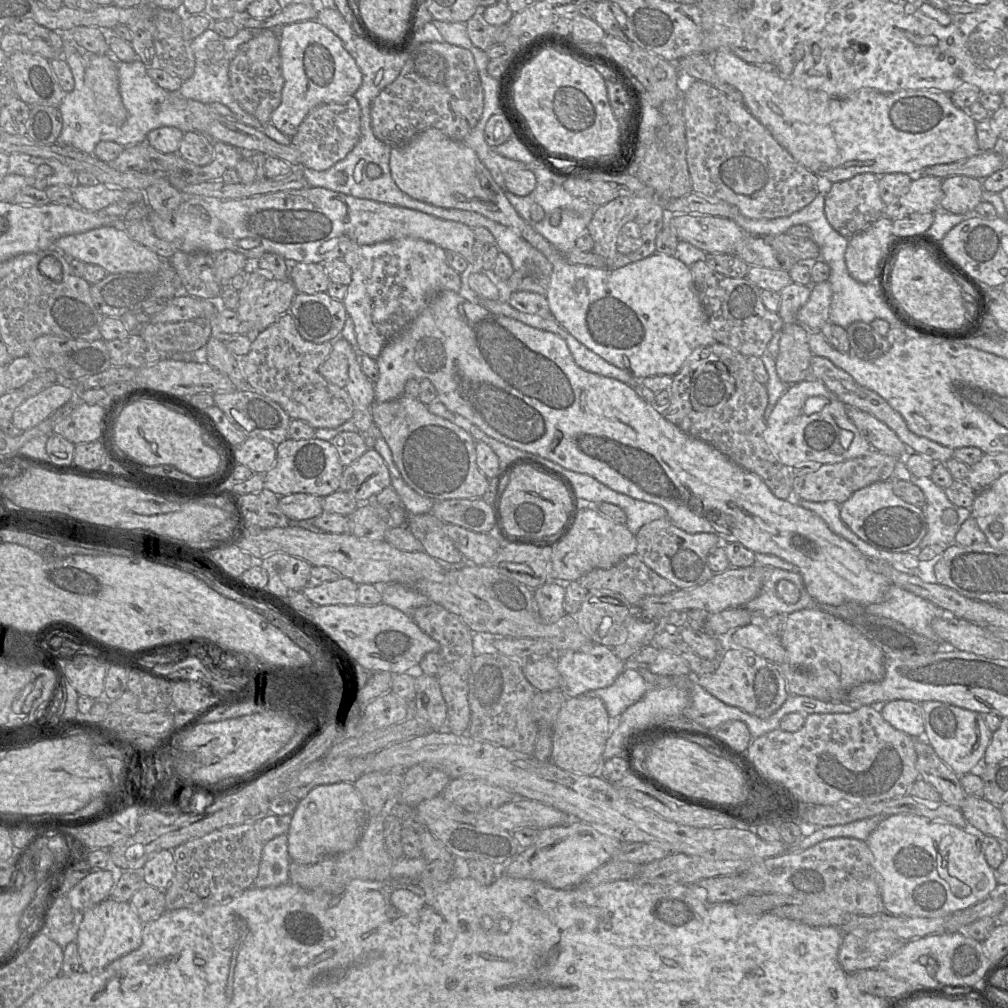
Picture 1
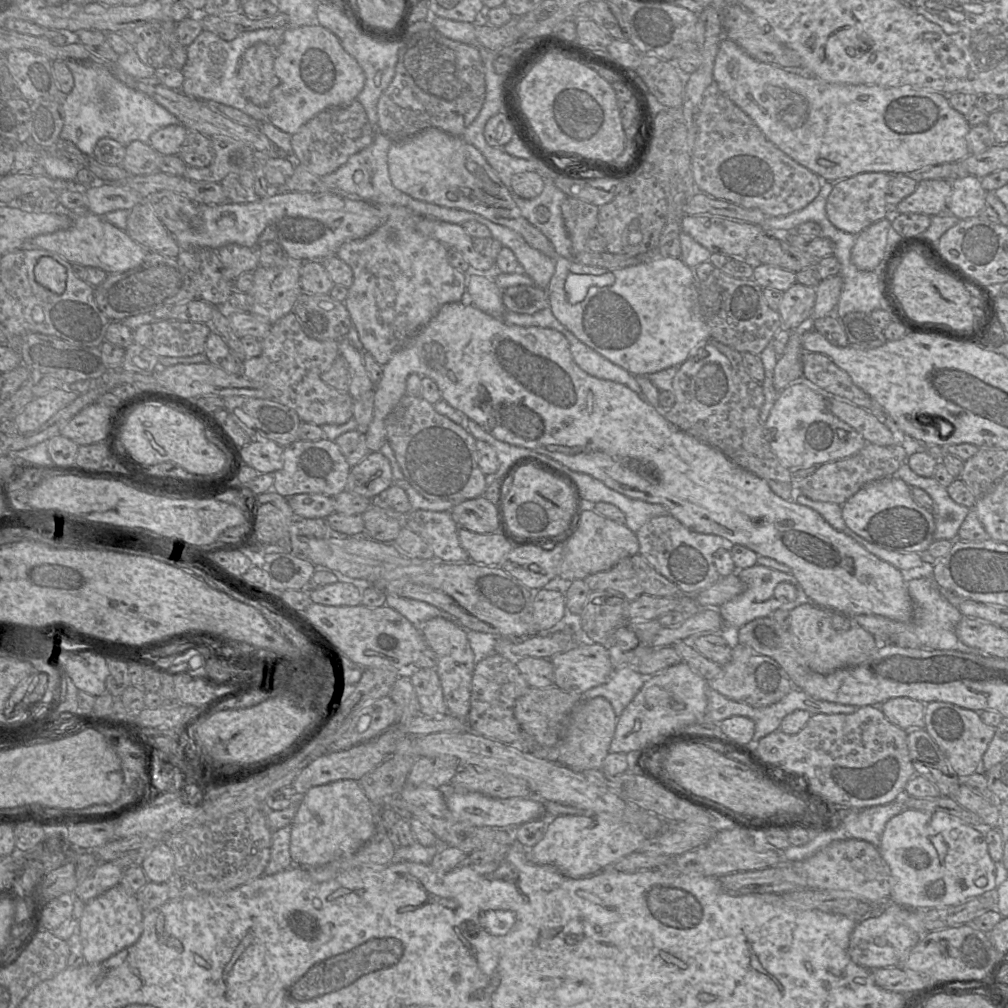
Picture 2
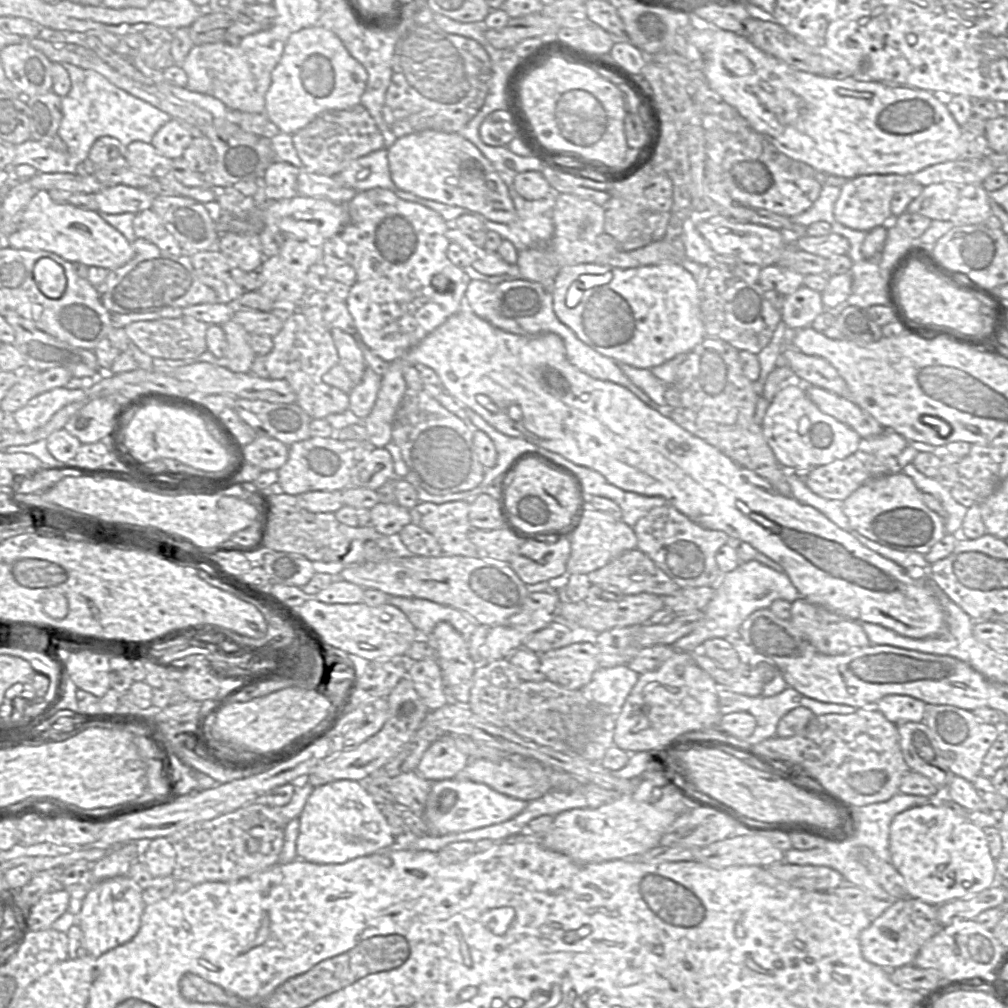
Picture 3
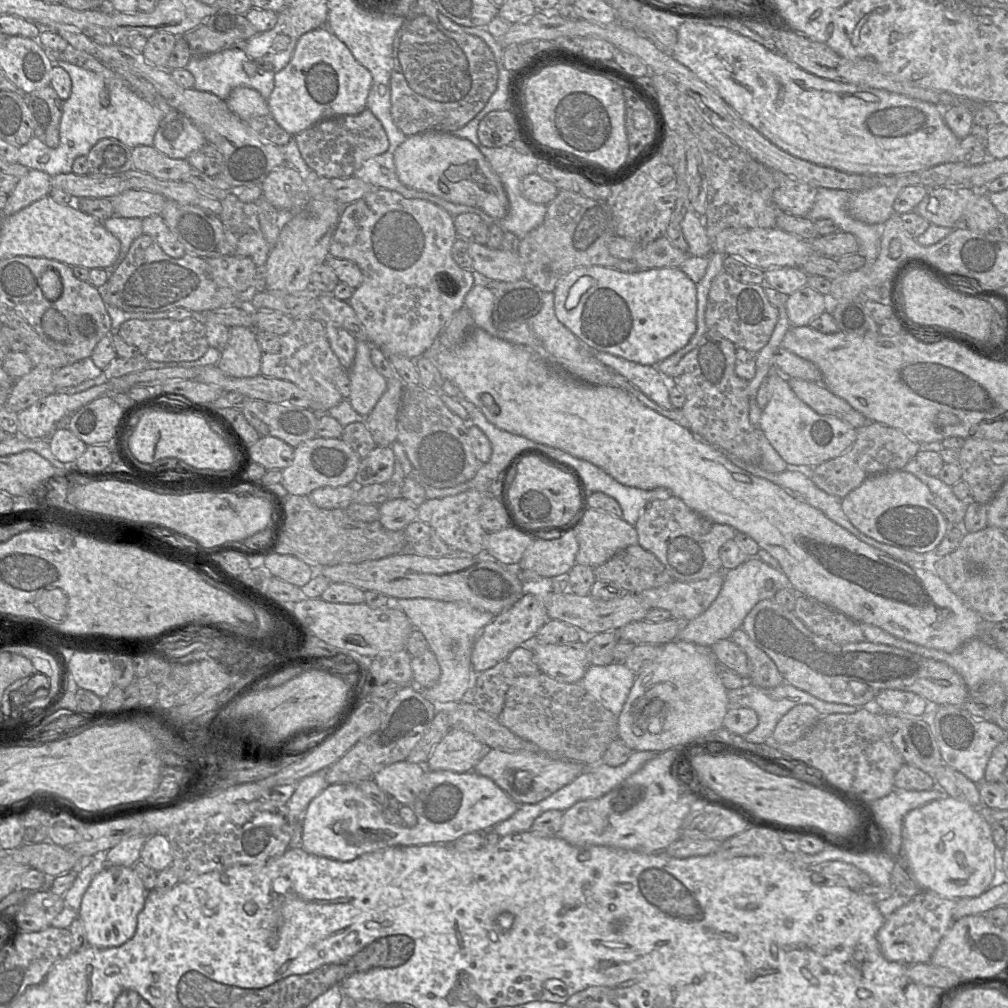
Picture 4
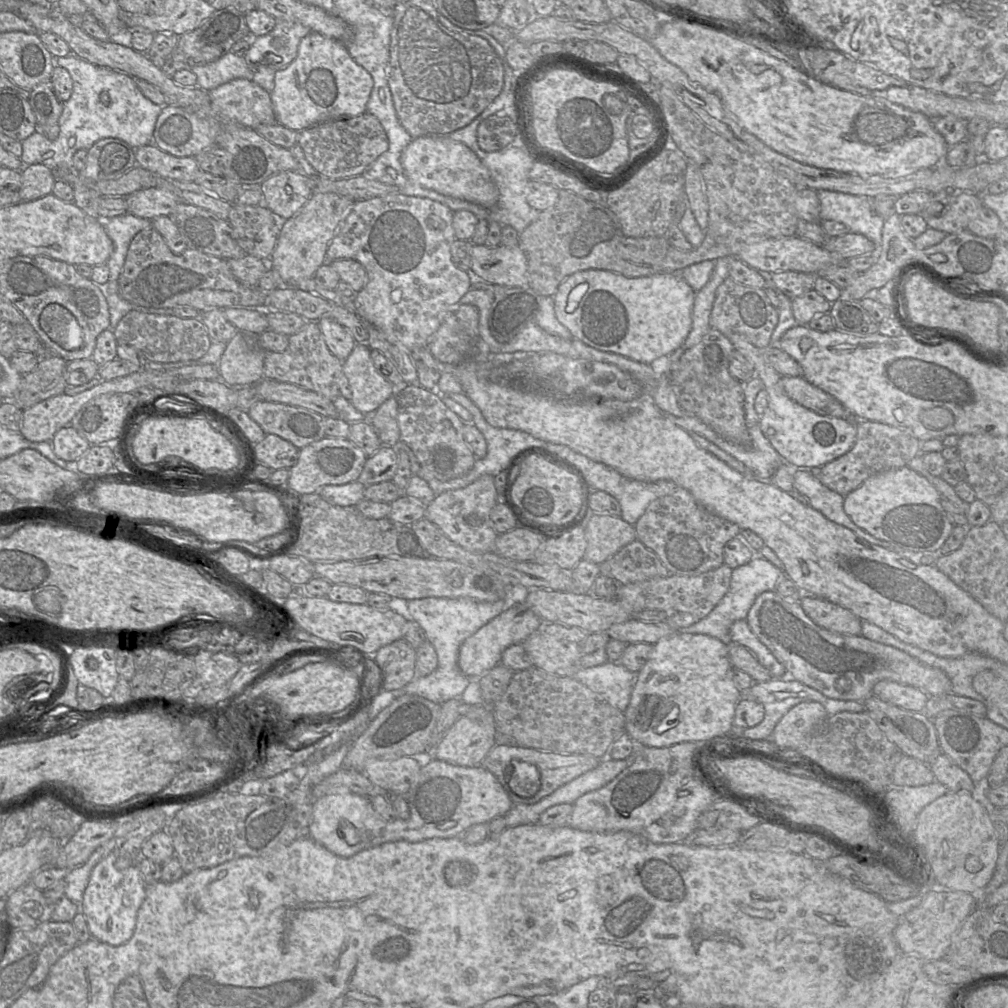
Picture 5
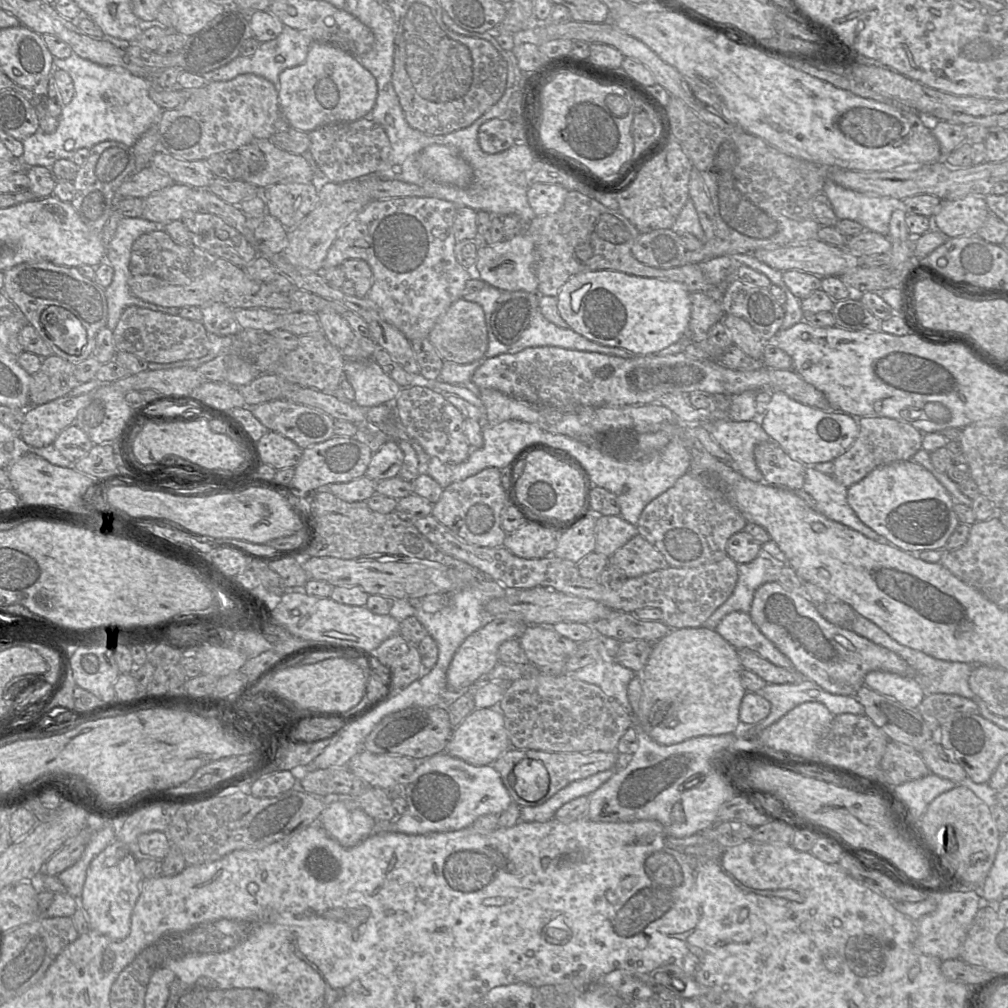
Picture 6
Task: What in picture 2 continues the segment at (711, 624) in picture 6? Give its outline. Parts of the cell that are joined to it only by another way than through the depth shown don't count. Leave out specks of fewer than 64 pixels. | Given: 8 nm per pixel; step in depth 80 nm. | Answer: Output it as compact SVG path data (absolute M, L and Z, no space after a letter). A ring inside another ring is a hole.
M757 563L749 568L738 570L737 574L746 585L745 591L718 608L723 619L724 627L728 630L729 636L734 630L741 628L748 622L756 618L769 616L777 609L791 611L793 608L801 604L811 602L801 584L791 573L784 573ZM780 582L788 582L795 586L797 597L793 602L782 602L782 600L775 597L774 589Z

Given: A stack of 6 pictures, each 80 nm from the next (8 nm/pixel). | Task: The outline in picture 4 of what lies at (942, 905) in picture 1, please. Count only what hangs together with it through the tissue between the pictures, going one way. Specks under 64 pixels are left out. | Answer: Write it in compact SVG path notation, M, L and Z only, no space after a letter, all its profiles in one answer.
M948 797L927 803L911 810L903 821L902 863L908 869L922 891L932 891L937 895L960 899L976 897L989 889L994 878L997 856L991 825L982 817L978 807L967 802Z

